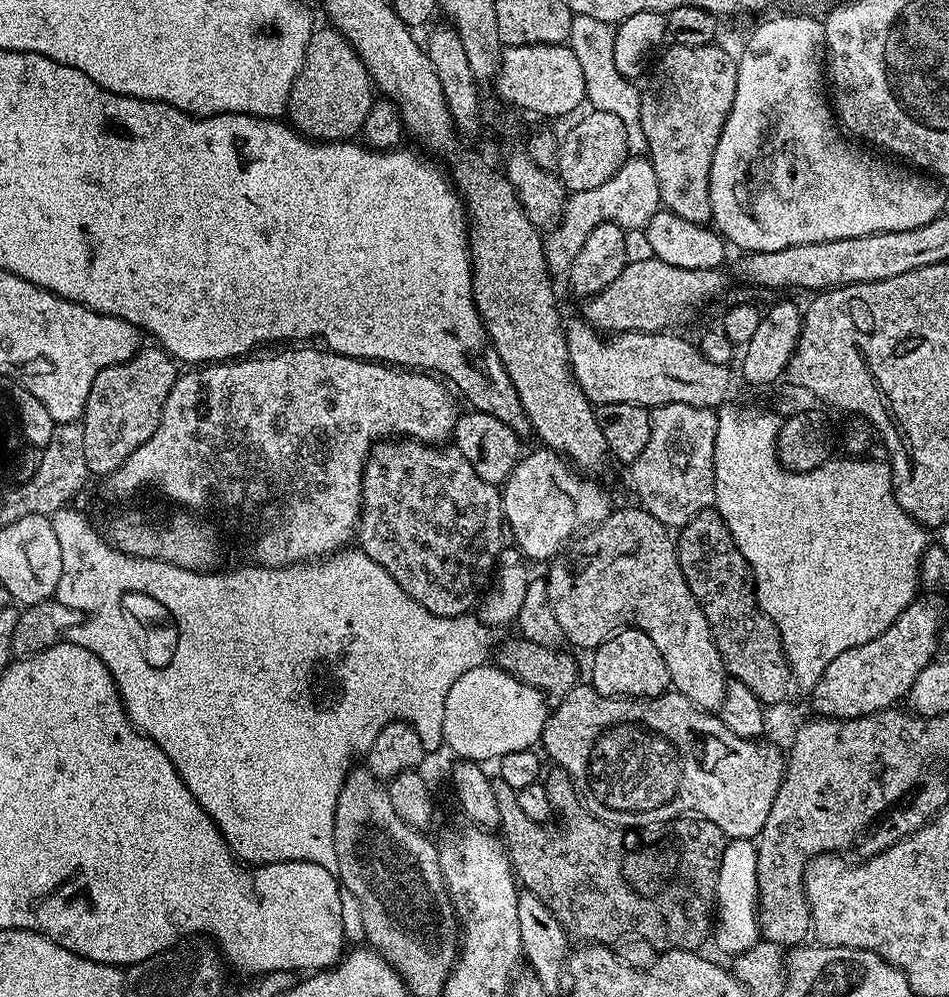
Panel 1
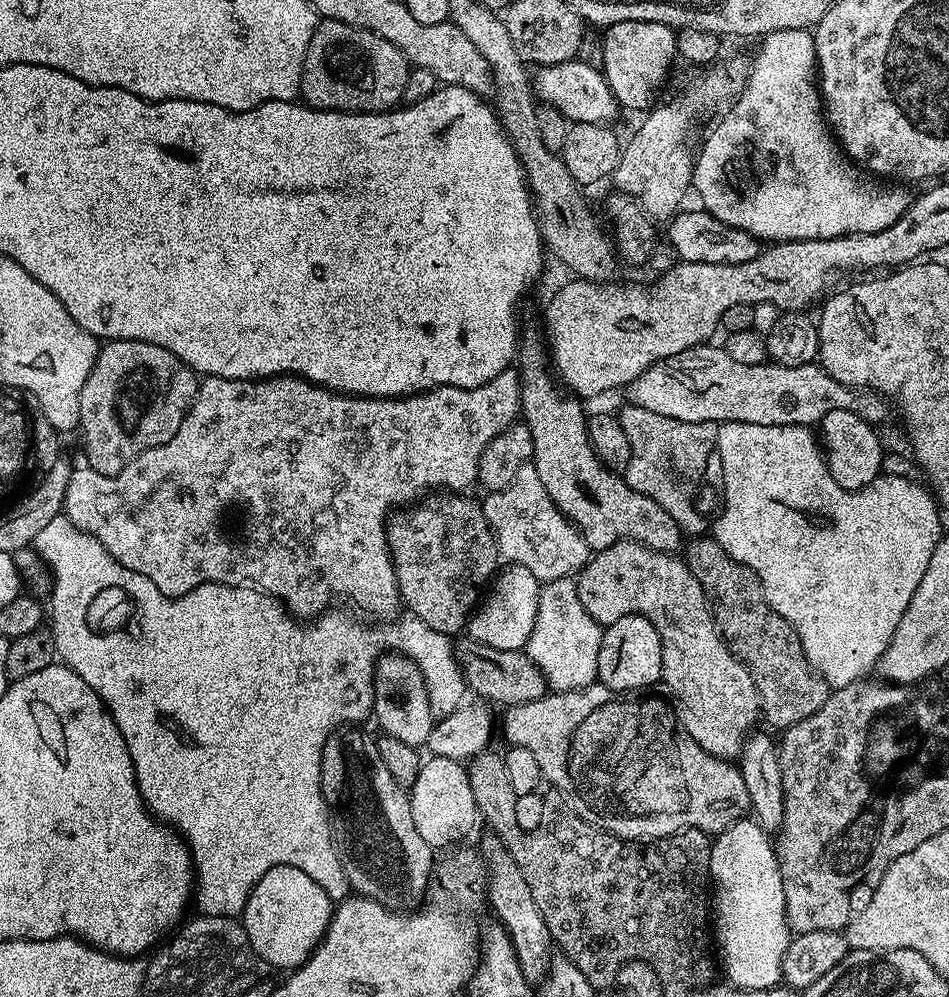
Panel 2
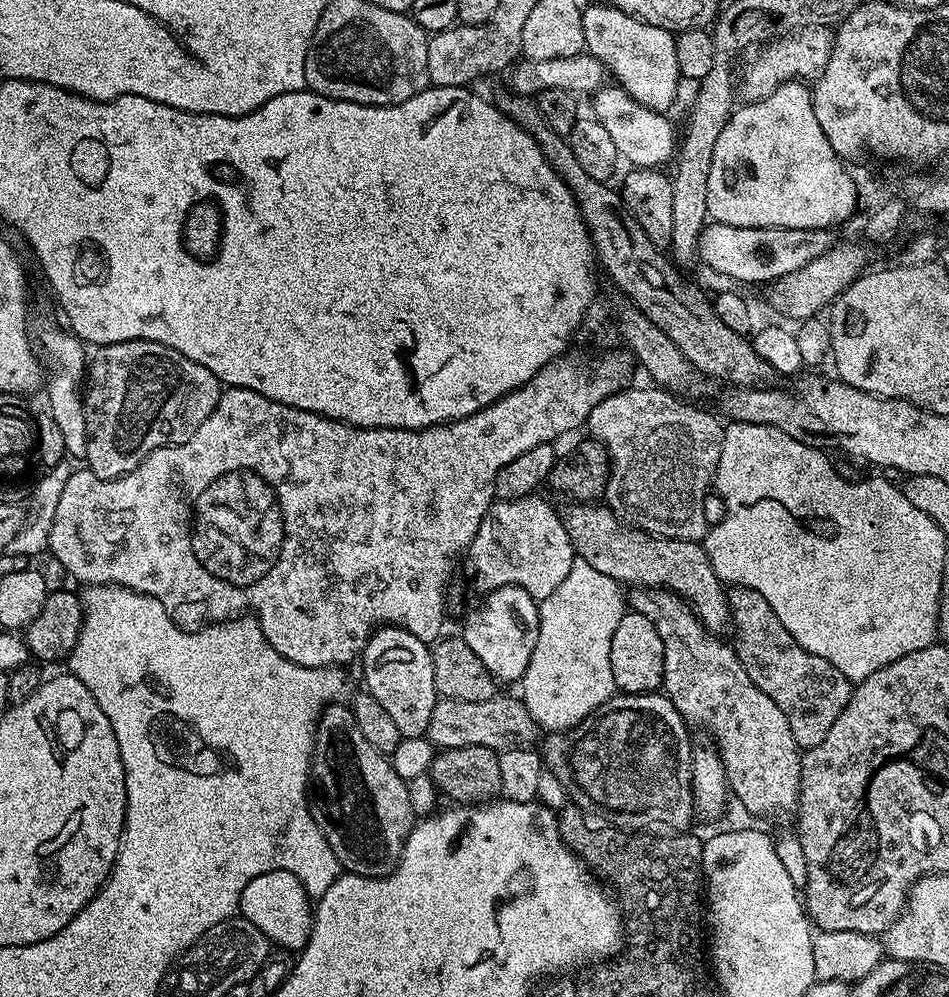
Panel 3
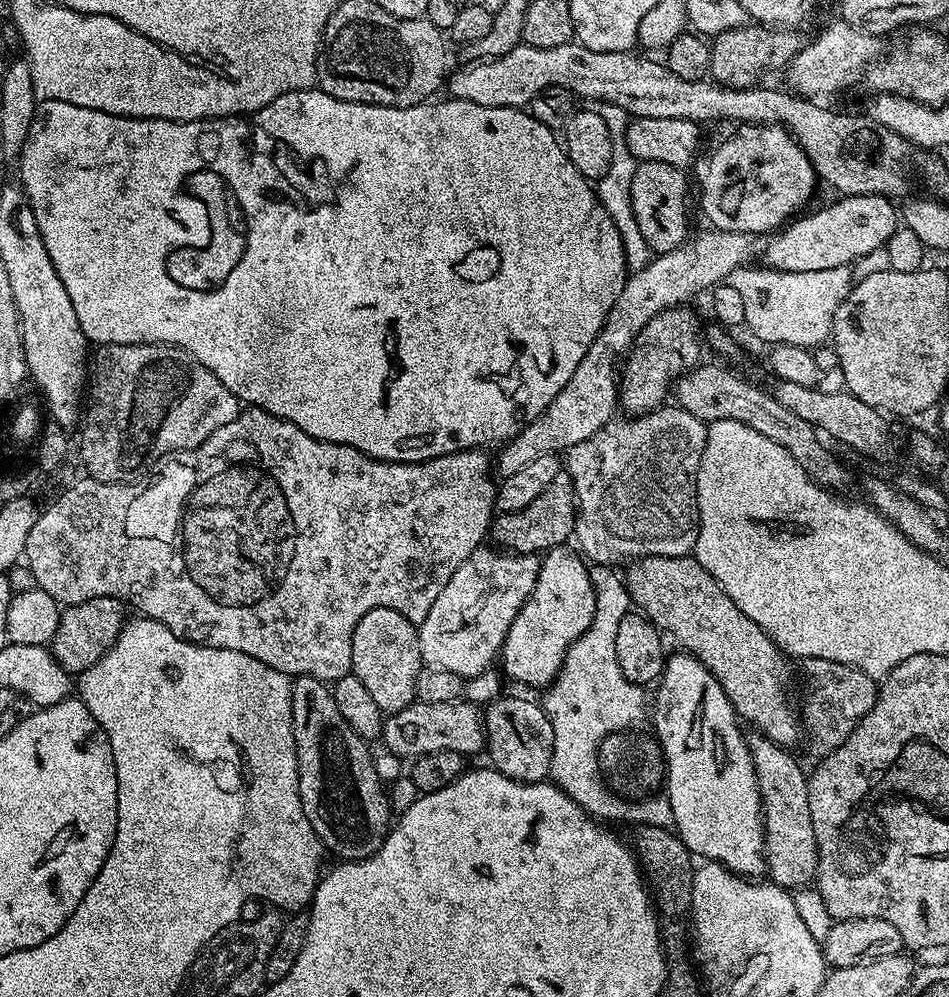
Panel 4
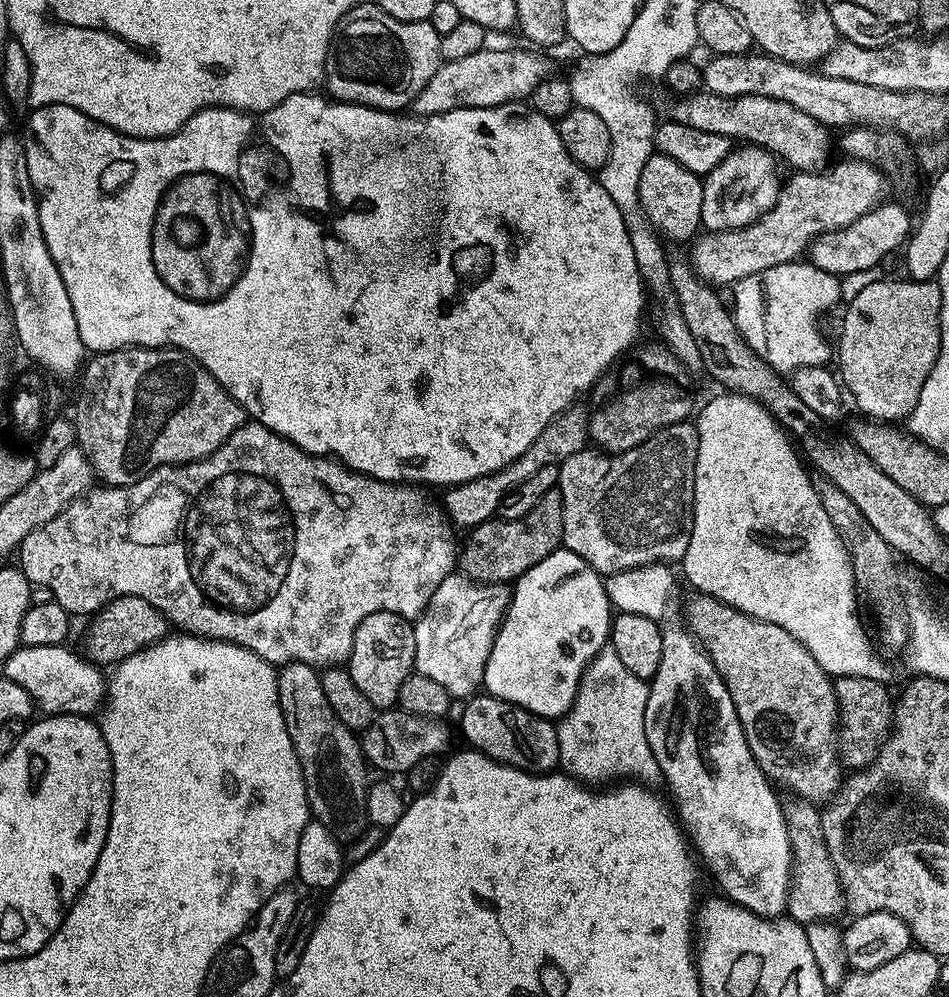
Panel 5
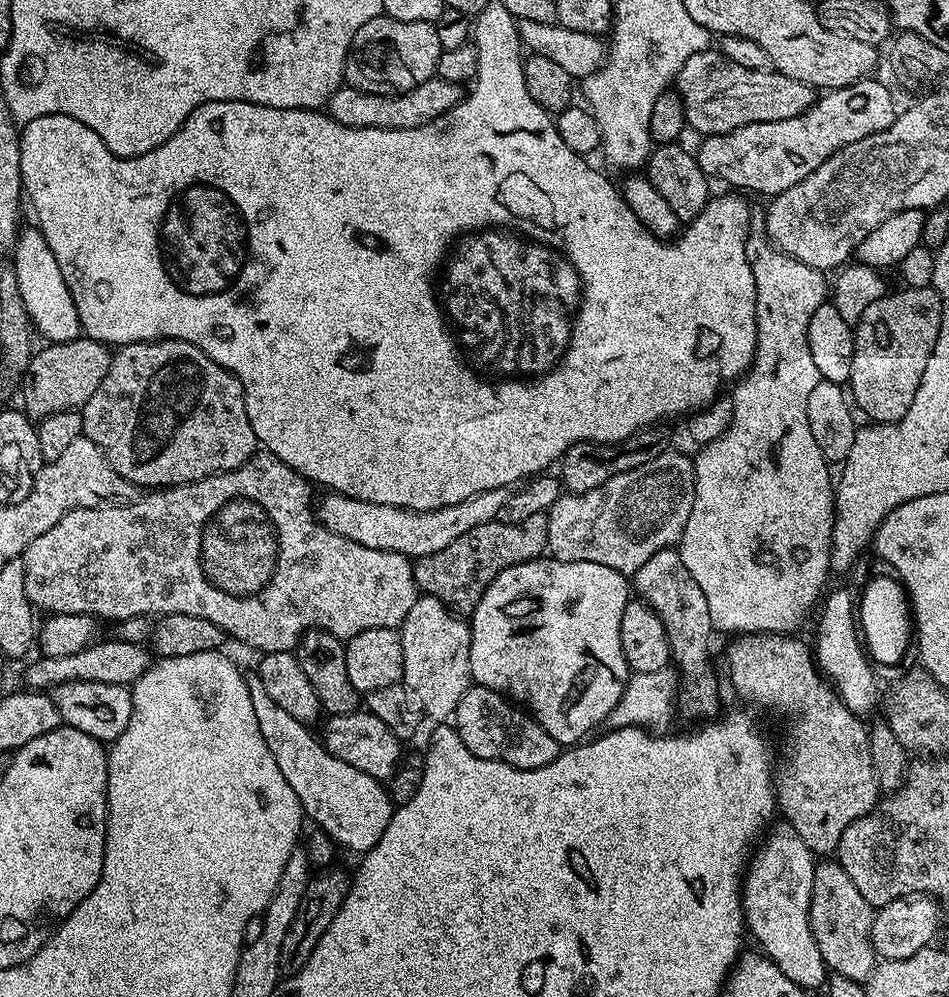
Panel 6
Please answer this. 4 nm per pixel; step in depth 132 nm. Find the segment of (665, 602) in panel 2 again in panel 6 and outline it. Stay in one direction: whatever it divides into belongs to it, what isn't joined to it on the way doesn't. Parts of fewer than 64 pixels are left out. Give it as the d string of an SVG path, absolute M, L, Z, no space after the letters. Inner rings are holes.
M821 859L814 870L814 890L810 898L808 921L814 942L818 942L818 954L822 954L825 969L851 980L867 981L878 963L871 941L873 915L872 904L862 898L858 886L854 886L850 874L846 874L839 859Z

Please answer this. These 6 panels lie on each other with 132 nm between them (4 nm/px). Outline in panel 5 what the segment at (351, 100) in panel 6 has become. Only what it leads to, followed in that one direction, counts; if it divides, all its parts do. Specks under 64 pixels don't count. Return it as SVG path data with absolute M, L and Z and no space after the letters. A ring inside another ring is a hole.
M486 46L478 50L478 54L469 54L466 58L458 58L455 62L443 61L440 69L422 86L422 90L412 100L410 108L417 116L441 116L463 108L493 108L509 102L520 102L531 97L538 82L545 75L544 60L535 51L523 52L520 48L492 48Z

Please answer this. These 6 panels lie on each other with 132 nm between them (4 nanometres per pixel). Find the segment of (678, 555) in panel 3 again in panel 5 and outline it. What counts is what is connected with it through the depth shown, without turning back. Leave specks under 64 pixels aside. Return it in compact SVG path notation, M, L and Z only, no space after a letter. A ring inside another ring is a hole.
M696 594L693 597L691 633L714 662L722 682L726 682L734 710L738 710L738 722L742 722L746 742L760 769L773 785L781 789L789 788L796 795L793 797L801 801L831 801L842 788L842 756L838 751L840 707L836 701L833 677L822 670L814 654L810 654L810 650L806 650L806 646L802 646L794 634L782 630L782 626L774 626L774 622L762 622L709 596Z

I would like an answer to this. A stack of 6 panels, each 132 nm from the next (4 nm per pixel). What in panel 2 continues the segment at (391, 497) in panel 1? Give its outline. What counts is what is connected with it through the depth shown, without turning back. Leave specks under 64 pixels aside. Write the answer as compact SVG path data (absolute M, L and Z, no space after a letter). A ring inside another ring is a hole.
M468 494L429 495L409 511L413 511L409 516L393 515L387 525L388 549L396 571L400 597L406 603L406 608L412 611L409 613L415 619L430 626L430 630L438 630L450 638L455 637L455 632L463 633L467 629L469 617L480 604L482 593L497 575L496 563L502 560L496 536L486 522L481 501L471 500L470 497Z

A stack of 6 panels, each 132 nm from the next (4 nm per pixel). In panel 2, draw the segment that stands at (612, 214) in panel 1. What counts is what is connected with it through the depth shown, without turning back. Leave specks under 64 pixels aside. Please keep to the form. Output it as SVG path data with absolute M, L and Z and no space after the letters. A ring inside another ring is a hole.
M732 64L728 69L712 66L704 77L690 85L681 96L673 98L669 104L657 103L645 115L640 129L623 145L620 161L610 180L619 191L635 196L644 208L644 213L653 221L667 221L681 211L684 199L692 188L692 170L694 167L694 149L697 147L696 127L700 116L711 112L719 113L725 106L731 105L740 95L746 79L745 69Z

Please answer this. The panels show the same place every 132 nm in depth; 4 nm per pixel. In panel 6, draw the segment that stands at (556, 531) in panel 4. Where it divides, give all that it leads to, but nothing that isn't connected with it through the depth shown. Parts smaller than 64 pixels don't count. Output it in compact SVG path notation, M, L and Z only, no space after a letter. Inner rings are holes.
M545 513L530 514L530 518L519 522L497 518L482 526L474 526L474 530L466 530L466 534L450 542L446 550L419 557L412 566L416 586L423 595L438 598L453 612L468 614L478 606L482 594L488 589L490 582L494 582L494 578L502 574L502 570L515 564L541 559L547 546L548 517Z

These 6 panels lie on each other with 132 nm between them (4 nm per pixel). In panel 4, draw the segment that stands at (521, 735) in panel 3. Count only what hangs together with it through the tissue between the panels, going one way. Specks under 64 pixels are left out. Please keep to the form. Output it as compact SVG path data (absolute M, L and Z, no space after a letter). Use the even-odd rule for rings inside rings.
M451 700L450 702L414 702L401 712L393 712L385 719L382 744L387 751L401 758L415 758L434 754L438 750L454 750L471 754L485 747L484 718L477 705Z

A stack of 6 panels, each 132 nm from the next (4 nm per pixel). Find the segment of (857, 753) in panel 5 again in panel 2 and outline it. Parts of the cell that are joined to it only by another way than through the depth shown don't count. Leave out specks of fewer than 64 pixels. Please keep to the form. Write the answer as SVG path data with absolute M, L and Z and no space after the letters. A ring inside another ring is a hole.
M708 534L689 539L687 552L686 563L706 594L720 635L744 663L750 678L754 678L763 719L768 719L777 730L783 730L822 710L828 700L829 686L810 666L796 628L766 602L758 574L730 558L730 554L726 554L726 550L722 550L717 540Z

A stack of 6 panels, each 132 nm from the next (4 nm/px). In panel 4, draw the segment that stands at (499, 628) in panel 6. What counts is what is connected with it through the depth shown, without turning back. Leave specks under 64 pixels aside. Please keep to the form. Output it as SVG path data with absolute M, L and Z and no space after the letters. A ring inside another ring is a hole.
M568 546L547 549L540 563L536 586L528 601L518 610L504 639L503 675L528 688L547 689L560 673L568 647L587 630L596 613L596 595L590 582L589 565L570 549Z

